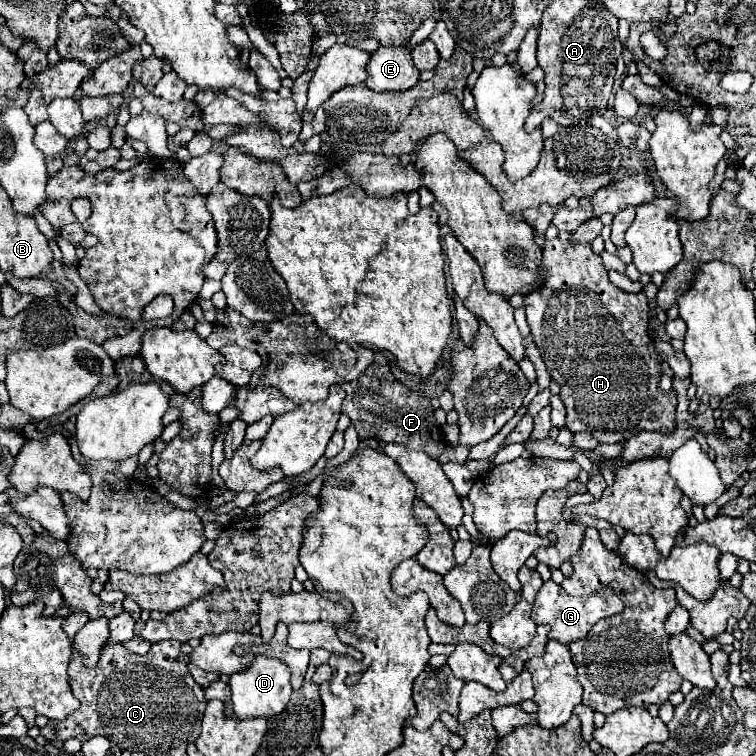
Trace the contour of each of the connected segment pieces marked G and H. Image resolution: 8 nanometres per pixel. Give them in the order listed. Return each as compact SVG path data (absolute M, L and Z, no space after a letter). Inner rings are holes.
M548 580L542 584L542 588L536 594L536 602L532 608L532 620L540 624L548 624L550 638L556 638L562 644L570 644L574 640L580 640L588 634L588 630L602 618L608 618L612 614L620 614L624 610L624 602L610 590L610 586L602 586L598 592L588 594L588 596L570 596L566 590L562 590L560 584Z
M560 238L554 240L544 240L544 258L542 258L542 266L546 272L546 282L544 286L540 286L538 290L530 292L524 296L524 308L526 308L526 318L528 318L528 326L532 332L532 338L546 362L548 374L558 382L560 386L560 398L566 406L566 426L570 428L570 432L584 432L584 434L592 434L600 444L616 444L622 440L632 438L634 434L642 432L642 430L656 430L662 434L670 434L676 426L676 392L662 392L658 382L660 382L660 356L656 354L652 340L648 336L648 320L650 320L650 312L648 312L648 298L644 296L644 292L632 294L632 292L624 292L618 286L614 286L608 280L608 272L602 266L602 258L598 254L592 252L588 242L564 242Z

